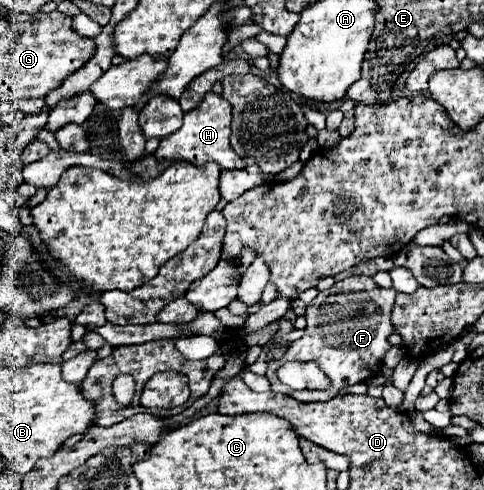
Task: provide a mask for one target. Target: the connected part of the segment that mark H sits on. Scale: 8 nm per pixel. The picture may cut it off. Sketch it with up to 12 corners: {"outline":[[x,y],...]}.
{"outline":[[208,92],[154,156],[244,168],[230,146],[232,108]]}

